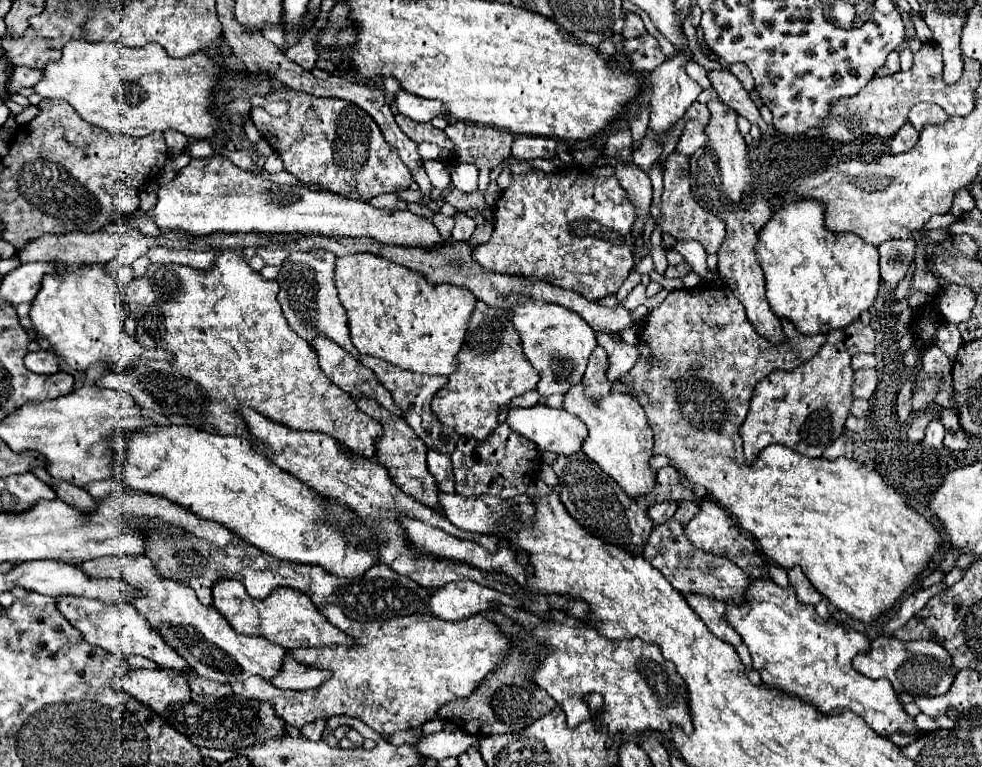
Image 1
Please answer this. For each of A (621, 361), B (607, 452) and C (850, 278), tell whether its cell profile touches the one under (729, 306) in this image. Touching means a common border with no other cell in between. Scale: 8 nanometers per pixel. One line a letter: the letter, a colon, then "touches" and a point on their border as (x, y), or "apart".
A: touches (635, 362)
B: touches (647, 421)
C: touches (799, 330)

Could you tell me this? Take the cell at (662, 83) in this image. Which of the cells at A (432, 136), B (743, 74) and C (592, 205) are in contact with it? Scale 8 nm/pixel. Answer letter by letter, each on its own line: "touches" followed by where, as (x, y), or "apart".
A: apart
B: apart
C: apart

